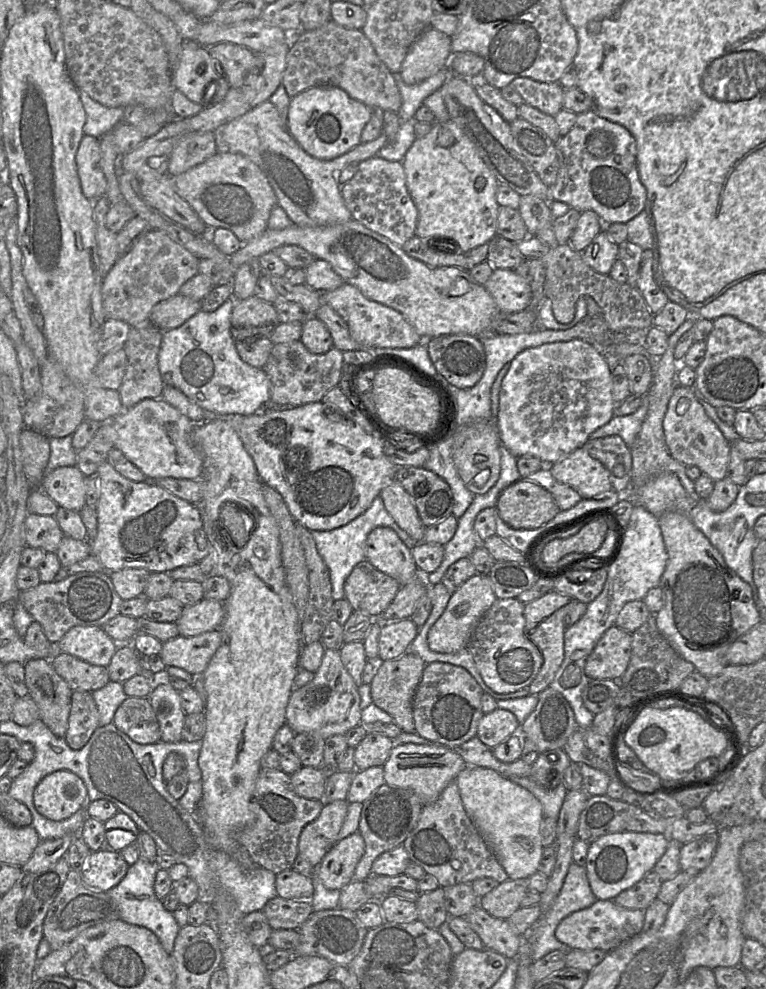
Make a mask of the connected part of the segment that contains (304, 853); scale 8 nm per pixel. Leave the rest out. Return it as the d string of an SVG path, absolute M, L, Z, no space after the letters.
M337 800L323 805L318 817L307 824L299 837L298 855L318 867L323 857L337 842L348 811L348 802Z

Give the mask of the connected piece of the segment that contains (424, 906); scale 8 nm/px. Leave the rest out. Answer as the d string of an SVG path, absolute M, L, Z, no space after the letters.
M440 886L431 892L420 893L416 907L418 920L431 929L438 930L450 918L445 907L444 888Z

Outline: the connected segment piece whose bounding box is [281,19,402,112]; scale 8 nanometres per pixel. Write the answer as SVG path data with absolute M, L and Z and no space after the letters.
M332 19L314 30L301 29L295 37L291 38L281 84L285 87L290 98L311 87L335 86L343 89L351 98L361 101L370 108L379 107L384 111L397 112L402 103L401 94L393 74L379 59L370 40L362 30L345 28Z

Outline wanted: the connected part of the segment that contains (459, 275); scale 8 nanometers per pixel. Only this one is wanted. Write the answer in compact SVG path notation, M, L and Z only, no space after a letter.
M353 219L327 226L292 224L284 229L267 228L255 239L242 243L238 251L229 255L233 273L246 261L259 258L283 245L300 246L315 259L329 262L344 283L355 286L368 299L398 311L423 339L447 334L497 334L491 331L492 320L499 312L497 305L468 270L456 266L428 266L407 255L400 246L383 235Z

